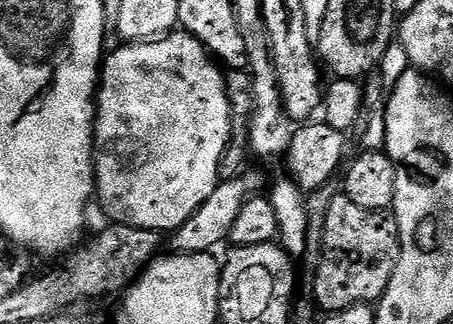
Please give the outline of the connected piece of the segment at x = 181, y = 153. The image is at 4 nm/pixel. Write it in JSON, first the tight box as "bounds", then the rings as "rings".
{"bounds":[93,31,233,231],"rings":[[[174,31],[148,41],[121,43],[113,50],[113,54],[110,52],[104,58],[95,98],[97,124],[93,127],[93,168],[96,200],[101,200],[101,209],[110,217],[110,222],[176,231],[195,215],[211,191],[215,191],[221,156],[231,145],[233,106],[229,104],[225,73],[203,42],[186,31]]]}

